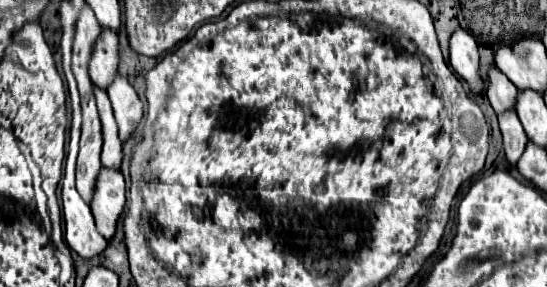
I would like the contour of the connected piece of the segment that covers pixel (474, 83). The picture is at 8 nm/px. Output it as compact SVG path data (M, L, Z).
M459 28L451 36L451 44L449 44L451 66L463 80L467 80L471 92L479 96L485 92L485 82L479 74L479 50L477 48L479 46L475 38L463 28Z

